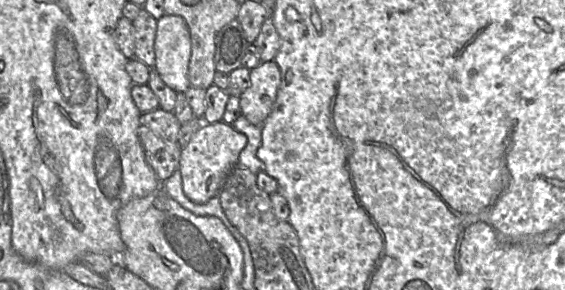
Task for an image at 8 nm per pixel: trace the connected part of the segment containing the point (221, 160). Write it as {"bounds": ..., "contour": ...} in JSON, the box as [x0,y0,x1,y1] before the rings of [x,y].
{"bounds":[178,121,247,204],"contour":[[[224,121],[204,123],[182,149],[178,170],[182,176],[182,189],[188,199],[204,204],[218,195],[230,172],[236,167],[239,154],[247,144],[245,134],[236,131]]]}

